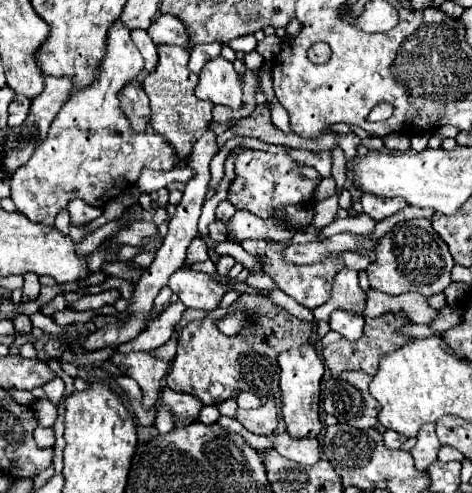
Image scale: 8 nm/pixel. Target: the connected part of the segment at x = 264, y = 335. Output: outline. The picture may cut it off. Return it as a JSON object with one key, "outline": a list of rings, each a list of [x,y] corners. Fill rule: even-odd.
{"outline":[[[243,294],[231,306],[231,310],[235,308],[257,310],[261,314],[259,324],[245,328],[239,336],[221,334],[213,320],[201,320],[201,322],[187,324],[177,344],[177,356],[173,360],[171,372],[167,374],[167,386],[171,390],[191,394],[199,398],[201,404],[207,404],[207,406],[219,404],[231,398],[233,392],[253,392],[263,400],[279,394],[277,356],[285,350],[303,346],[311,336],[313,324],[287,314],[283,308],[271,304],[271,300],[265,296]]]}

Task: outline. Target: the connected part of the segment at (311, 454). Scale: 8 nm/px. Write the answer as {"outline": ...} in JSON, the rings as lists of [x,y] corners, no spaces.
{"outline":[[[287,432],[271,434],[269,438],[273,440],[273,448],[289,460],[295,460],[295,462],[305,464],[305,466],[319,462],[319,442],[317,442],[317,438],[293,438]]]}

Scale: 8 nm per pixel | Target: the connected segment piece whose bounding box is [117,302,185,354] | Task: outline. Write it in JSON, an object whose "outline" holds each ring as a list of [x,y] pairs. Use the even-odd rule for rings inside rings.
{"outline":[[[175,302],[175,304],[167,306],[167,310],[163,314],[159,314],[155,320],[149,322],[145,332],[141,332],[135,340],[121,344],[117,348],[117,352],[123,352],[123,354],[139,352],[139,350],[147,350],[149,352],[153,348],[163,346],[169,340],[169,332],[173,330],[173,326],[181,320],[183,310],[185,310],[185,306],[181,302]]]}

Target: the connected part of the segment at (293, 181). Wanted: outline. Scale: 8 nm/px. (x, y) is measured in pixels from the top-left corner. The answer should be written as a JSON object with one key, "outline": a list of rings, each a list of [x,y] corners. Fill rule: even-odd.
{"outline":[[[246,150],[243,154],[239,154],[235,160],[235,180],[229,188],[227,200],[237,210],[249,210],[251,214],[267,220],[267,218],[273,218],[275,210],[285,208],[289,204],[313,202],[315,188],[321,180],[323,178],[315,168],[305,166],[305,164],[297,164],[286,154]]]}

